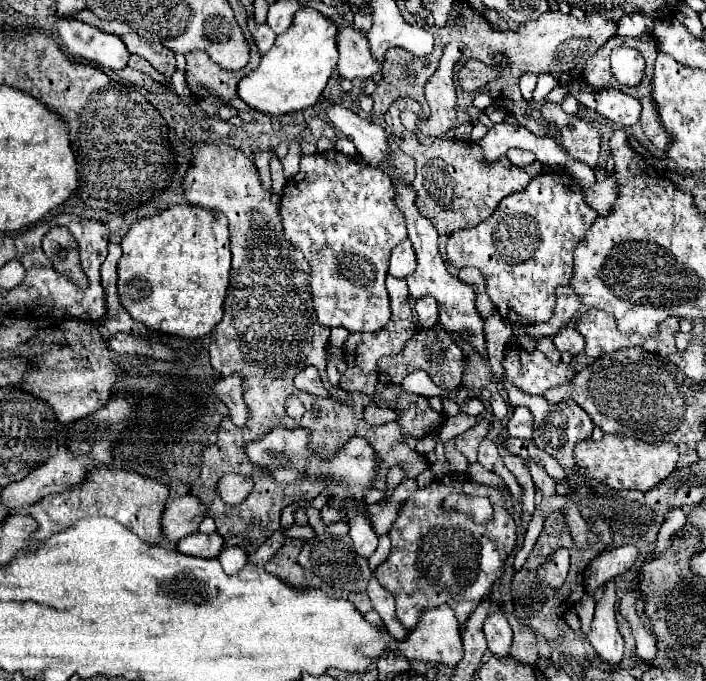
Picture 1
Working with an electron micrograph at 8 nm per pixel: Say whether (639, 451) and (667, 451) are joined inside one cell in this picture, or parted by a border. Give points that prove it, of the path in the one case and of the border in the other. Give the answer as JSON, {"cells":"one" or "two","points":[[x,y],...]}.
{"cells":"one","points":[[653,455]]}

